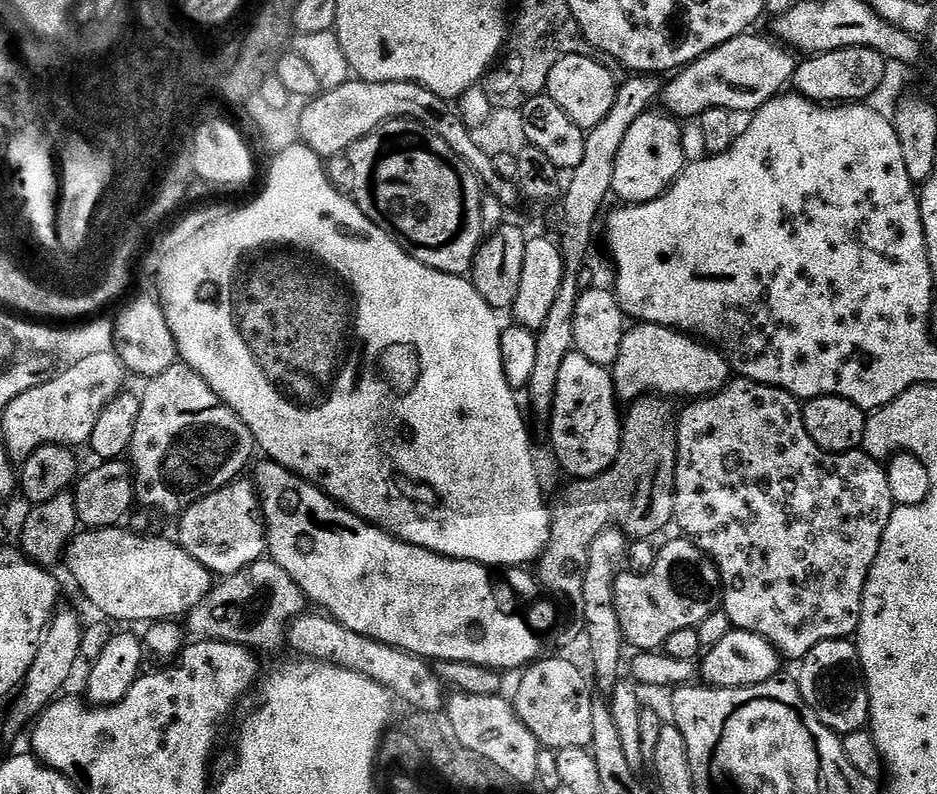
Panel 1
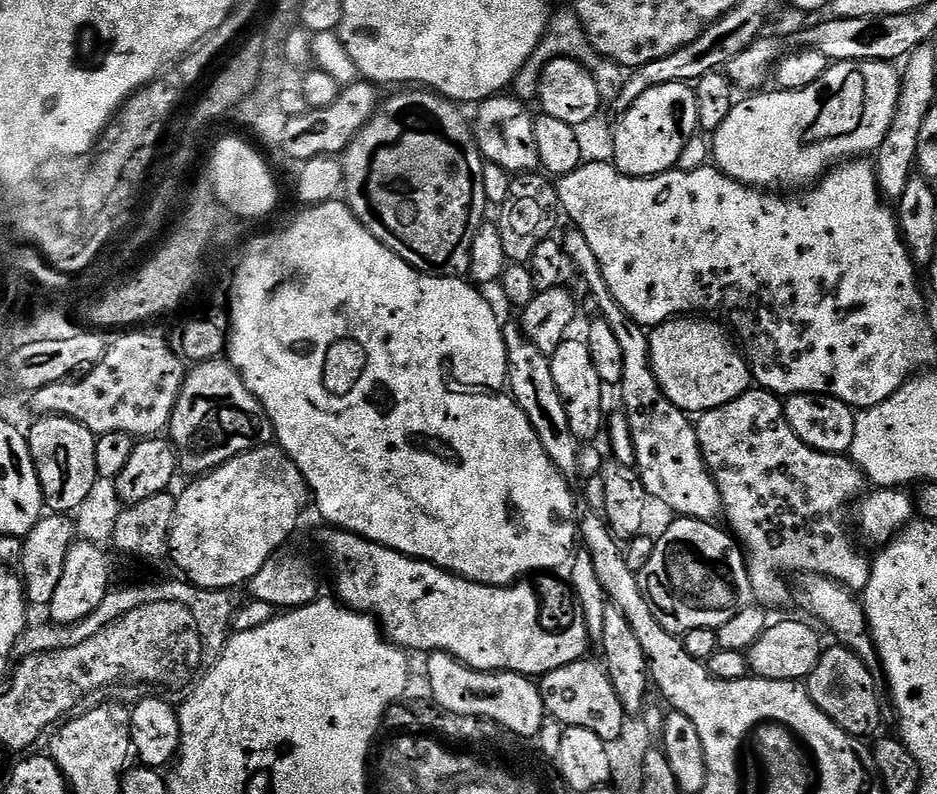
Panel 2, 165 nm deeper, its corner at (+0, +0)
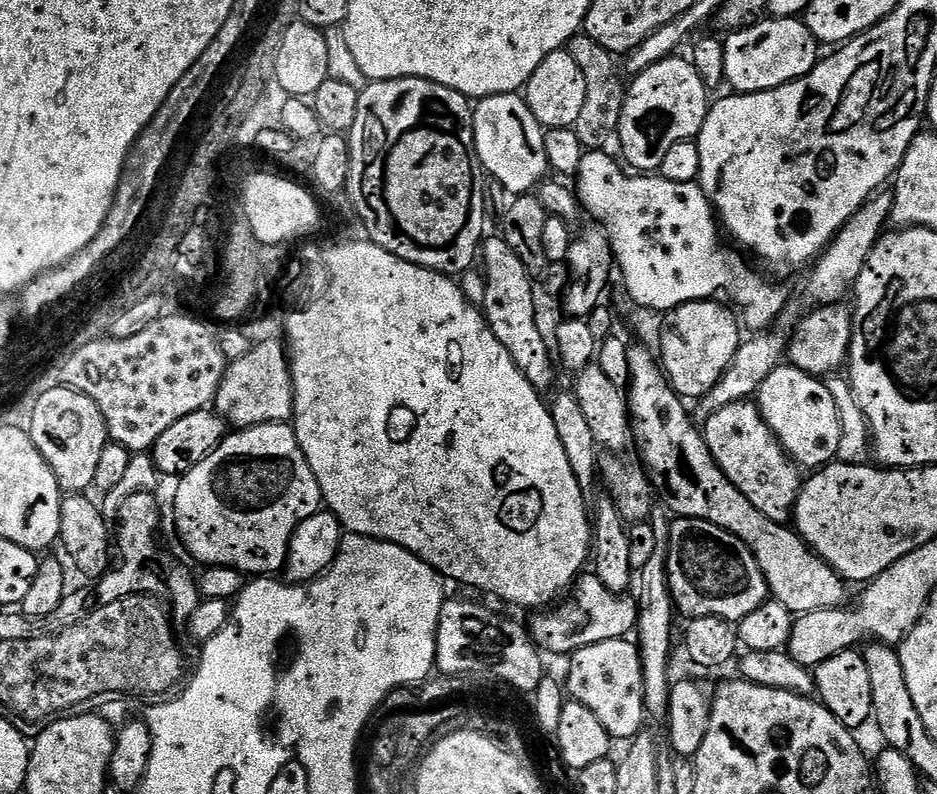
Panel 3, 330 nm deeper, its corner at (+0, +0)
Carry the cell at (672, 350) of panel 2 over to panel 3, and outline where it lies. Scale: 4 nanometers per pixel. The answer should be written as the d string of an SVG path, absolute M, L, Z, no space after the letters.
M699 300L683 304L665 317L658 349L660 361L669 384L683 399L703 399L732 365L742 343L740 326L733 313L735 311L721 301Z

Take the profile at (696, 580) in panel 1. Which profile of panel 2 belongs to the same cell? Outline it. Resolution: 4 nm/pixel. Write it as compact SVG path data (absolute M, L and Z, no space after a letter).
M689 516L673 521L661 536L655 537L654 554L650 554L650 562L646 562L642 573L644 597L654 610L654 618L667 632L718 629L730 622L738 610L753 603L744 550L731 531L719 528L719 523Z

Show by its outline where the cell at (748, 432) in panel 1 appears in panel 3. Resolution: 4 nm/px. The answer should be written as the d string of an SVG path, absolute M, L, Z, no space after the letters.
M739 400L730 406L722 406L722 410L711 413L705 420L708 421L702 424L704 441L726 478L730 478L730 482L738 486L738 490L746 494L766 518L787 525L800 497L802 472L764 420L759 407L748 400Z

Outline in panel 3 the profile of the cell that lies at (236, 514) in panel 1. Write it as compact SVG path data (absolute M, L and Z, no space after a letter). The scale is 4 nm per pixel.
M288 422L259 424L253 428L241 428L225 435L223 442L205 460L198 462L198 466L194 466L194 470L190 470L185 476L179 477L178 483L180 485L176 488L176 532L180 535L185 550L198 563L204 564L203 566L232 568L234 571L247 574L252 578L264 578L269 574L279 573L288 561L288 548L291 546L292 536L298 530L299 524L305 522L315 512L321 511L322 508L318 478L314 478L314 470L310 470L310 462L298 442L295 427Z

